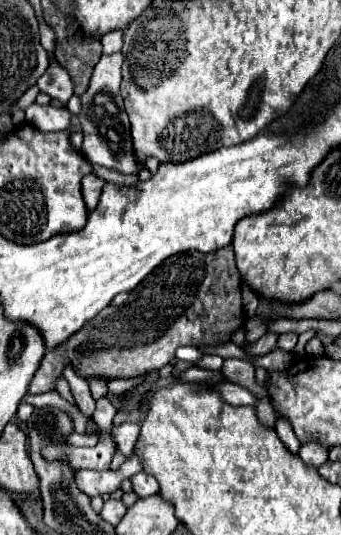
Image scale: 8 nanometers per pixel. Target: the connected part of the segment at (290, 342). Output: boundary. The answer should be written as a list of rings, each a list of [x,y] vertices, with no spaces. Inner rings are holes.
[[[290,331],[290,333],[282,333],[276,341],[276,347],[278,349],[284,349],[284,351],[294,351],[296,347],[296,341],[298,341],[298,333]]]

